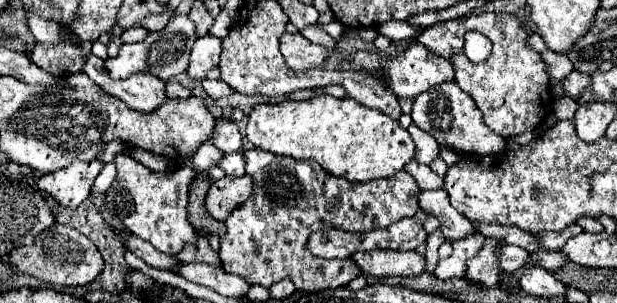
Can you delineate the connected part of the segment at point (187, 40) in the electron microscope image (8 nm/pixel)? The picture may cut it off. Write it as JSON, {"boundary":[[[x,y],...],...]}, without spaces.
{"boundary":[[[176,16],[174,20],[168,22],[168,26],[162,32],[150,32],[144,42],[124,44],[116,58],[106,58],[104,66],[110,74],[110,78],[116,78],[116,80],[124,80],[136,72],[150,72],[156,78],[166,82],[166,80],[176,78],[178,74],[186,72],[194,42],[196,42],[196,34],[194,34],[194,24],[190,22],[190,18],[188,16]]]}

